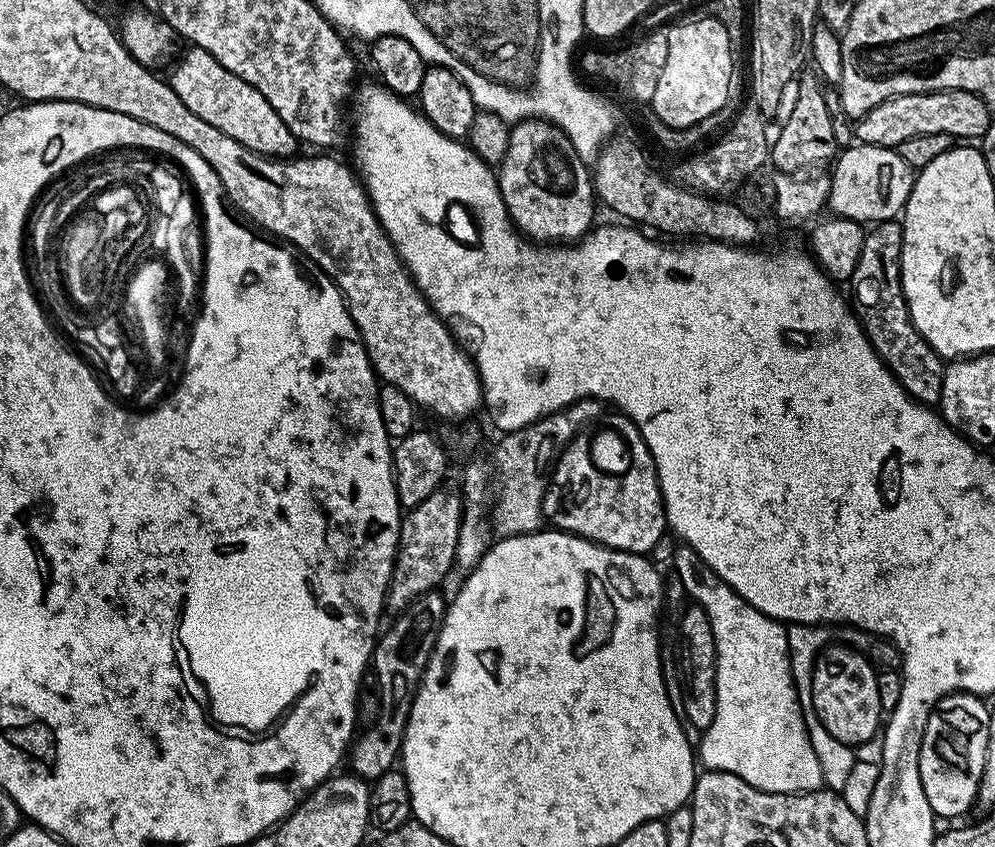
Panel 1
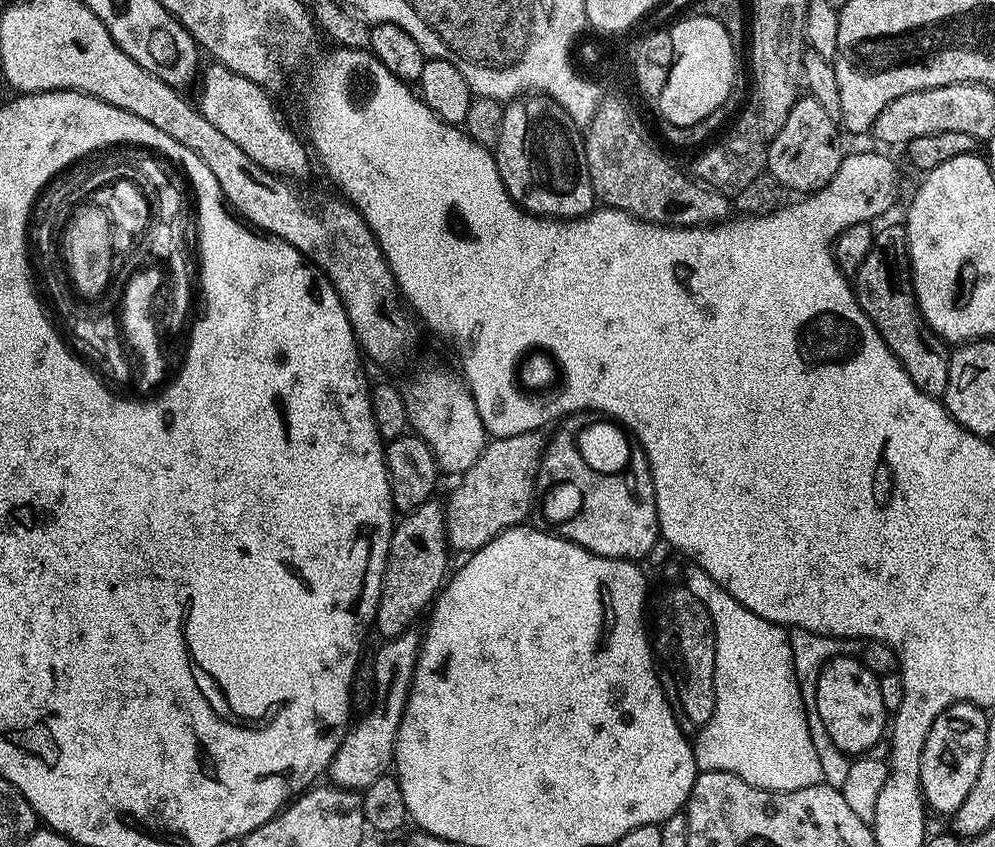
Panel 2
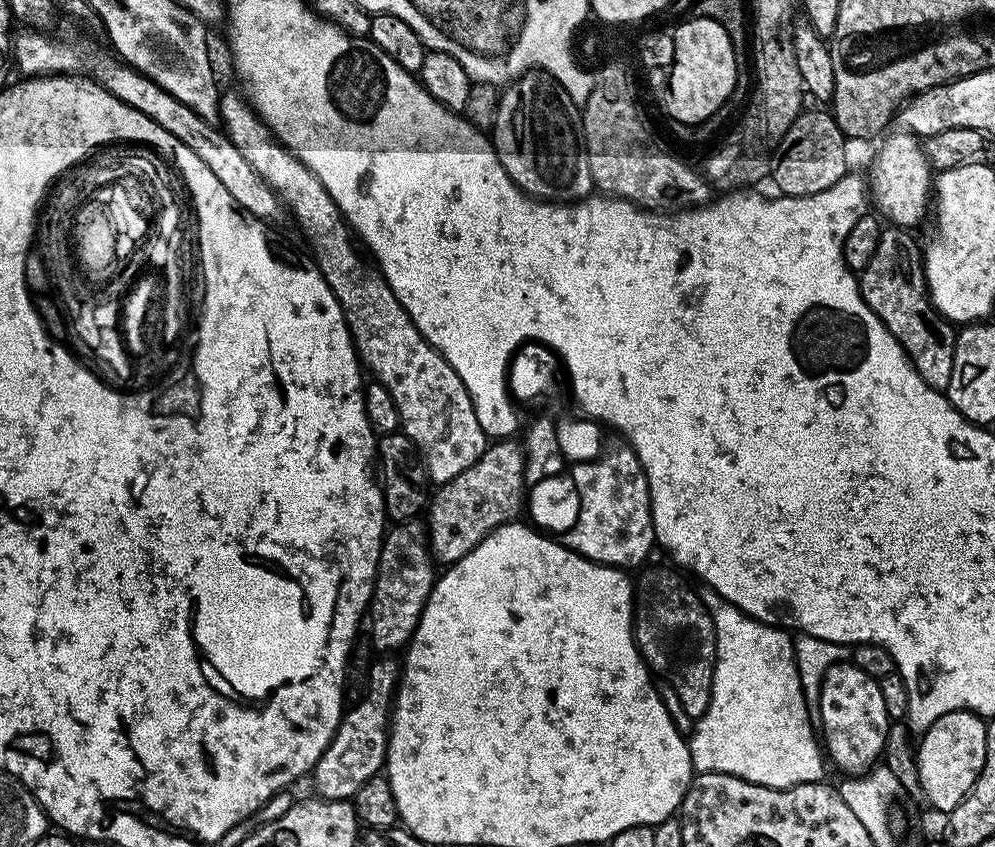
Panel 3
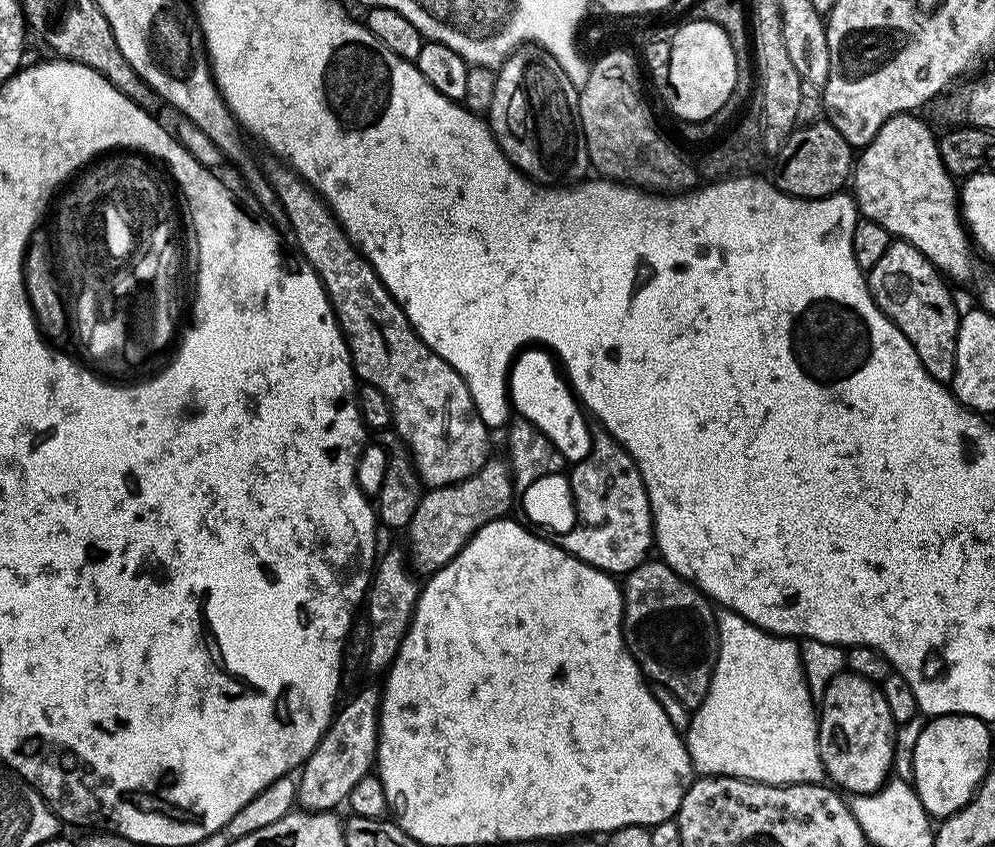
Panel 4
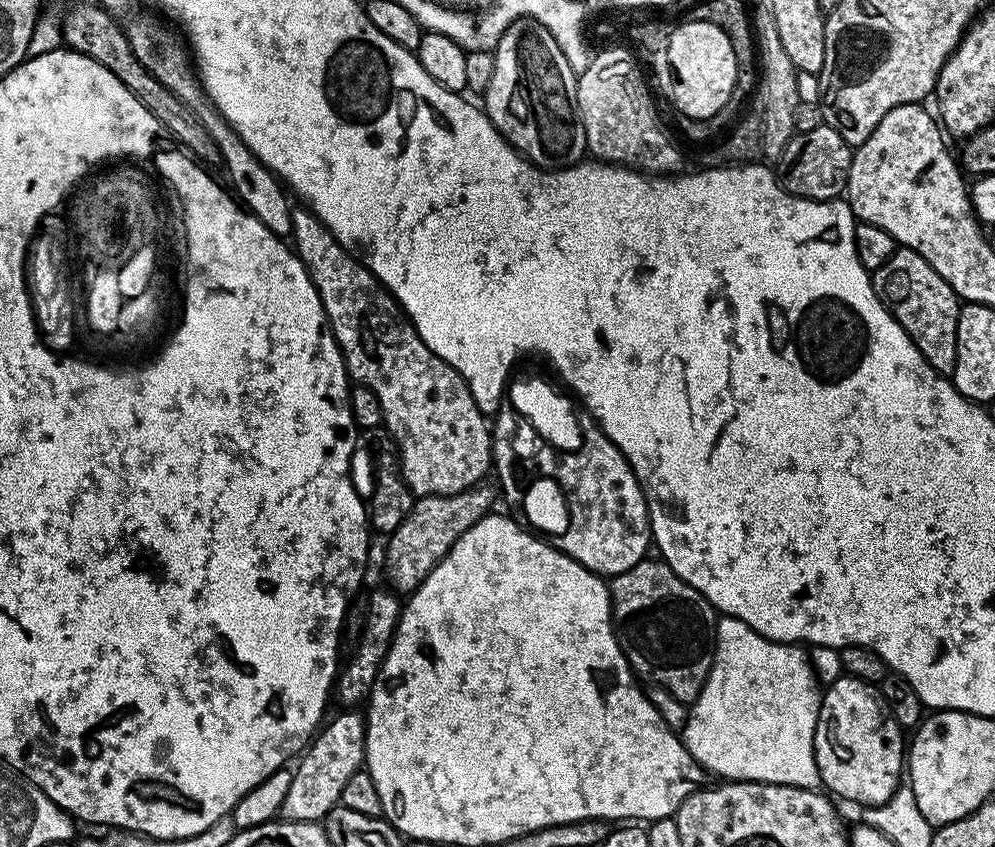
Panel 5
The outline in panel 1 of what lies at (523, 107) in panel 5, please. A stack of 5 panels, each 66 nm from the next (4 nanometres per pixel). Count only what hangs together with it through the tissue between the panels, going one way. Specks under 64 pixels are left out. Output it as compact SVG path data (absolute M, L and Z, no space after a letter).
M533 118L511 125L506 154L498 166L498 183L508 217L513 225L533 242L545 246L560 246L565 242L575 242L581 236L587 236L593 227L592 219L596 216L598 204L594 199L589 165L581 160L566 133L548 120Z

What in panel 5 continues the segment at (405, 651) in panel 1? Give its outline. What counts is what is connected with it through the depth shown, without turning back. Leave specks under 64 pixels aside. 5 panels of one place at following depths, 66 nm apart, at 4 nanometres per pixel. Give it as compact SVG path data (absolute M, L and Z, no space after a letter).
M356 710L341 711L341 716L334 717L332 721L329 719L307 745L306 751L299 757L300 765L294 768L293 781L279 810L283 819L320 822L331 808L340 803L346 782L350 782L350 777L361 771L364 764L365 717L358 713Z

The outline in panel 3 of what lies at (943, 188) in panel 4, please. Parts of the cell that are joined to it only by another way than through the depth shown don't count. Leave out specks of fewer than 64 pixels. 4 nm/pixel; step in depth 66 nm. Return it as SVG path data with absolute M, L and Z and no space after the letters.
M899 130L893 131L893 133L893 136L885 135L883 137L883 140L885 139L884 145L877 150L876 157L872 160L872 169L866 172L866 183L871 203L874 205L874 208L877 208L875 211L885 221L888 219L888 222L891 222L893 225L912 230L915 229L915 224L923 222L924 215L927 212L929 215L930 201L934 196L934 170L928 164L921 137L913 135L911 132Z

